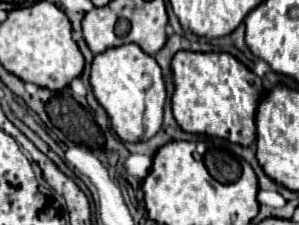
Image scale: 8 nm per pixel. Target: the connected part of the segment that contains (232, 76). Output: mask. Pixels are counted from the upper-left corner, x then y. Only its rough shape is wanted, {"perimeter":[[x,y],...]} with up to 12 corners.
{"perimeter":[[179,51],[173,115],[249,147],[263,81],[229,53]]}

